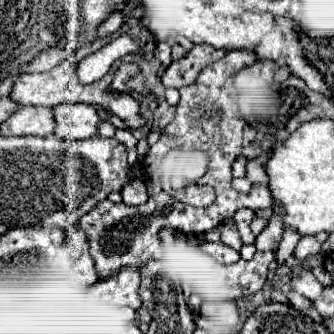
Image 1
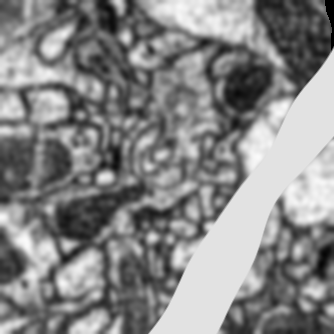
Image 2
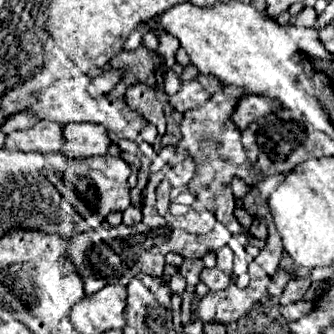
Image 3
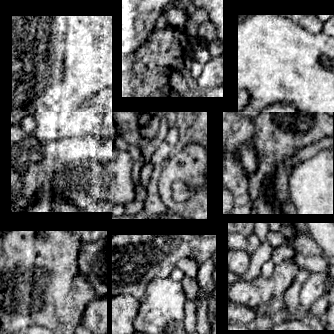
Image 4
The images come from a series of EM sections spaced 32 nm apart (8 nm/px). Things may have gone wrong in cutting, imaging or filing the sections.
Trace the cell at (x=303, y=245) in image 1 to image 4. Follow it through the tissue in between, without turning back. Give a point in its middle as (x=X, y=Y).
(x=313, y=289)

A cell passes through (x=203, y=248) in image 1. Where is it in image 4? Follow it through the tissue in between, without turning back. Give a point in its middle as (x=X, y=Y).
(x=237, y=262)

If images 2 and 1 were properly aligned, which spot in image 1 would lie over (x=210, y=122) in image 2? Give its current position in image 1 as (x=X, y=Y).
(x=239, y=138)

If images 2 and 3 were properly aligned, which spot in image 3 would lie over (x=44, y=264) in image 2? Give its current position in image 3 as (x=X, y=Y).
(x=67, y=300)

